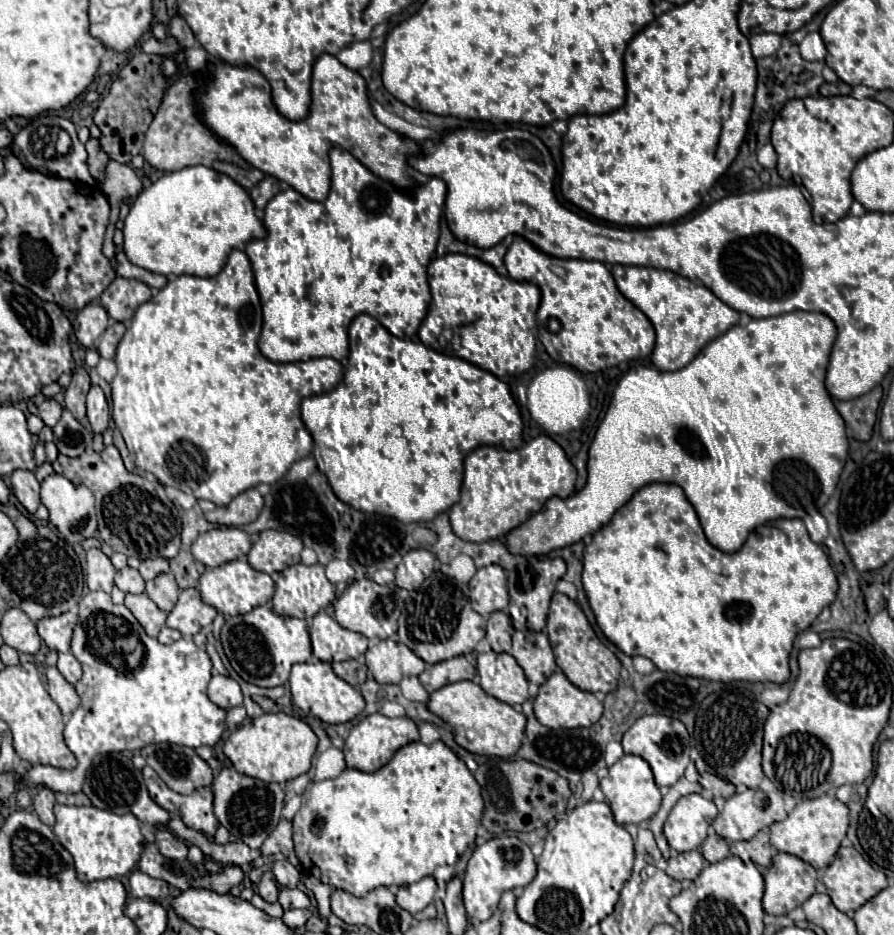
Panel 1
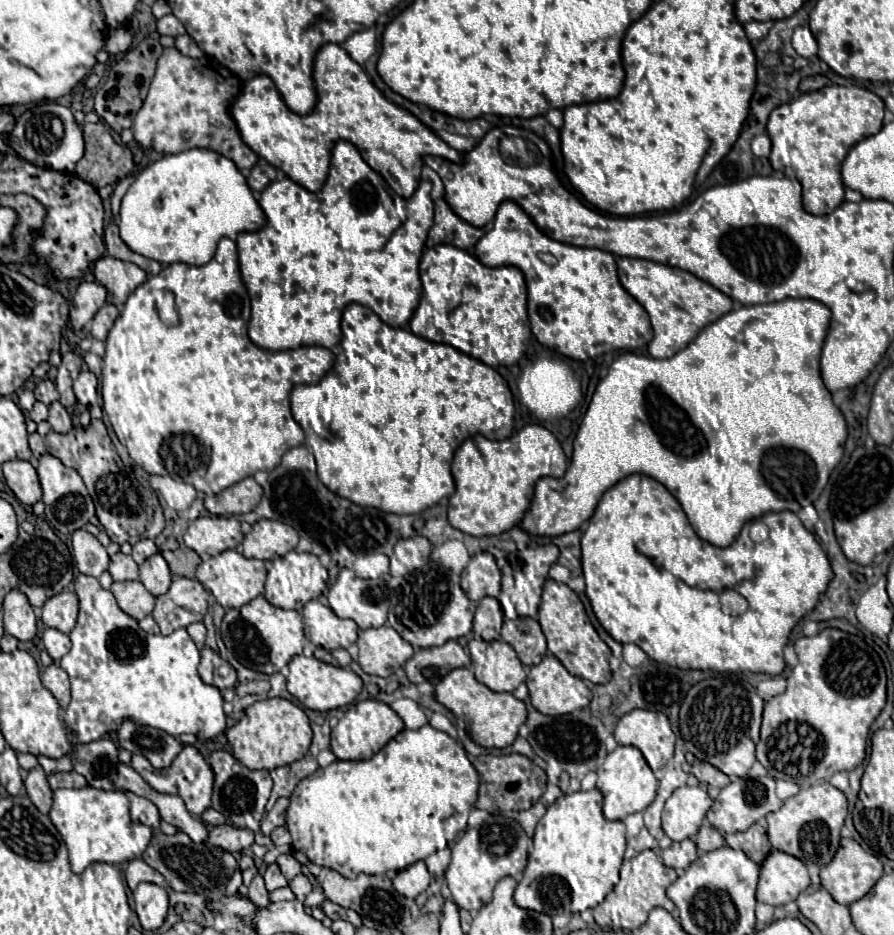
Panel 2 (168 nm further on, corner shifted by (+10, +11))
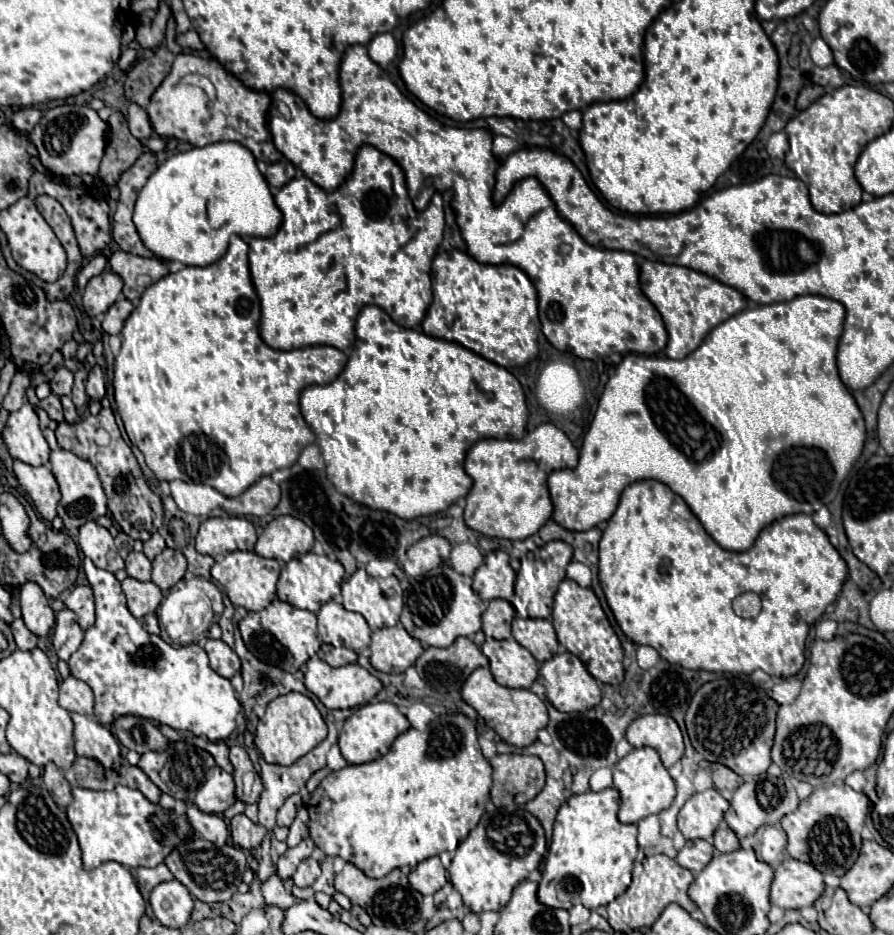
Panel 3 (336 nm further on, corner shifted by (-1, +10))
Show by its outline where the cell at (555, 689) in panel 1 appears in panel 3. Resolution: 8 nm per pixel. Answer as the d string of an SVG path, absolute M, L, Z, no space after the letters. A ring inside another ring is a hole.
M558 653L552 659L544 661L538 671L538 681L546 687L546 699L564 713L588 711L600 703L600 687L596 679L588 673L584 663L572 653Z

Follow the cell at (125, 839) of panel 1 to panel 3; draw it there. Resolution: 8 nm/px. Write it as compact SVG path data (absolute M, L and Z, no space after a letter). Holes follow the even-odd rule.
M118 785L118 789L112 791L92 791L92 789L72 789L74 801L68 805L68 819L72 823L72 829L80 841L82 849L82 861L84 869L90 871L98 867L104 861L118 861L124 867L136 869L136 867L156 867L166 859L166 855L176 849L176 845L182 845L184 841L192 841L196 837L196 831L192 825L188 825L188 817L184 817L184 811L162 809L158 803L148 801L138 789L130 789L126 785Z

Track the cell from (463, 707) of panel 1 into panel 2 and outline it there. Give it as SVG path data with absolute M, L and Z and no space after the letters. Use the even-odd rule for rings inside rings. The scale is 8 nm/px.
M457 668L449 672L437 686L435 686L435 700L449 708L457 718L461 718L467 728L471 740L483 748L505 748L513 744L517 738L519 726L527 718L527 708L521 700L517 700L509 692L493 692L485 684L477 682L471 668Z

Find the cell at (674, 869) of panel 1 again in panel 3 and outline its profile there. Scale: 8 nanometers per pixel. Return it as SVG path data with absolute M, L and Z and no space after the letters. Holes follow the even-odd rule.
M694 839L694 841L686 841L686 845L678 853L676 861L682 867L690 869L692 873L698 873L710 863L712 855L714 855L714 845L712 843L708 843L704 839Z

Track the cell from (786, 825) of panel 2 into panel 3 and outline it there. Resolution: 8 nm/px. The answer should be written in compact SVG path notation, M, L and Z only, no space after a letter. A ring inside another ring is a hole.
M848 785L818 787L800 803L800 807L782 819L788 833L788 853L792 859L814 865L820 873L842 877L856 861L862 847L862 827L868 815L868 797Z

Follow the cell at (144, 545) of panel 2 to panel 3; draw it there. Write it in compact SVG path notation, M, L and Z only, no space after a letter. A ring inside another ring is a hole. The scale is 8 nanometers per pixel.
M154 533L146 543L144 543L144 555L152 561L158 553L162 553L162 549L166 547L166 543L164 543L164 539L158 535L158 533Z

